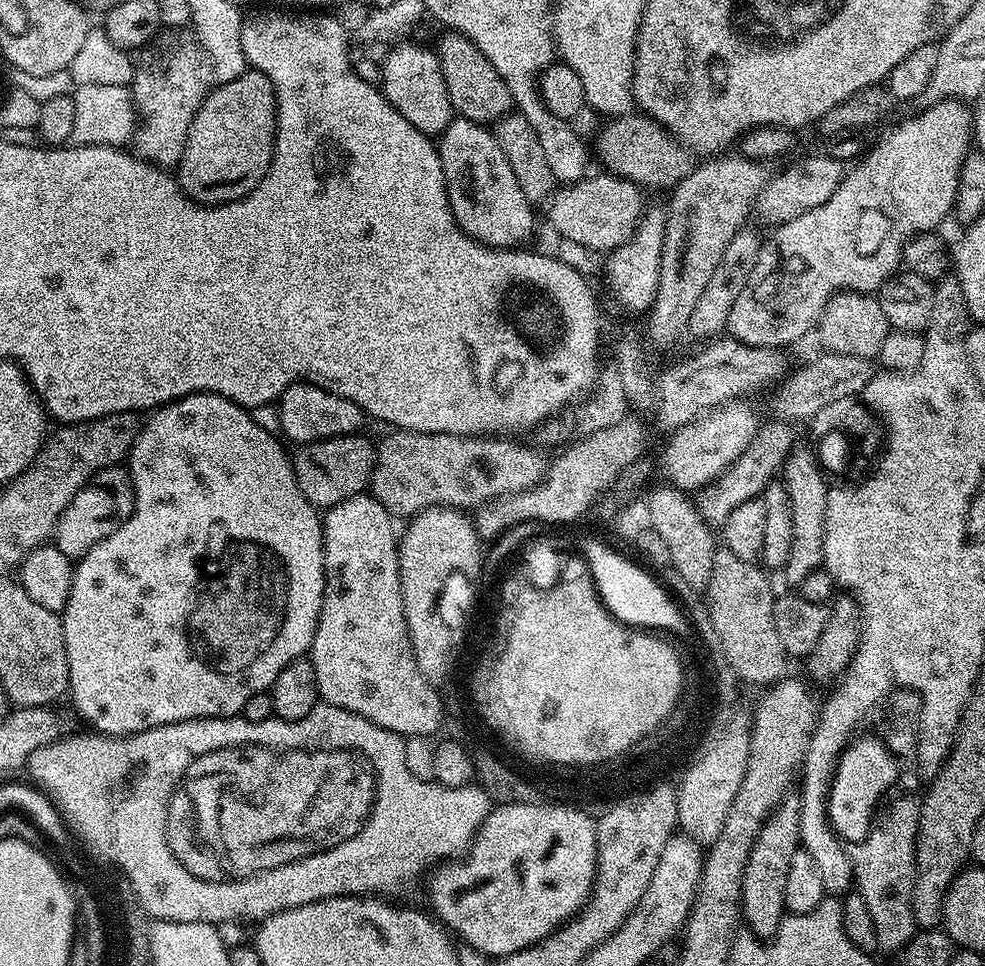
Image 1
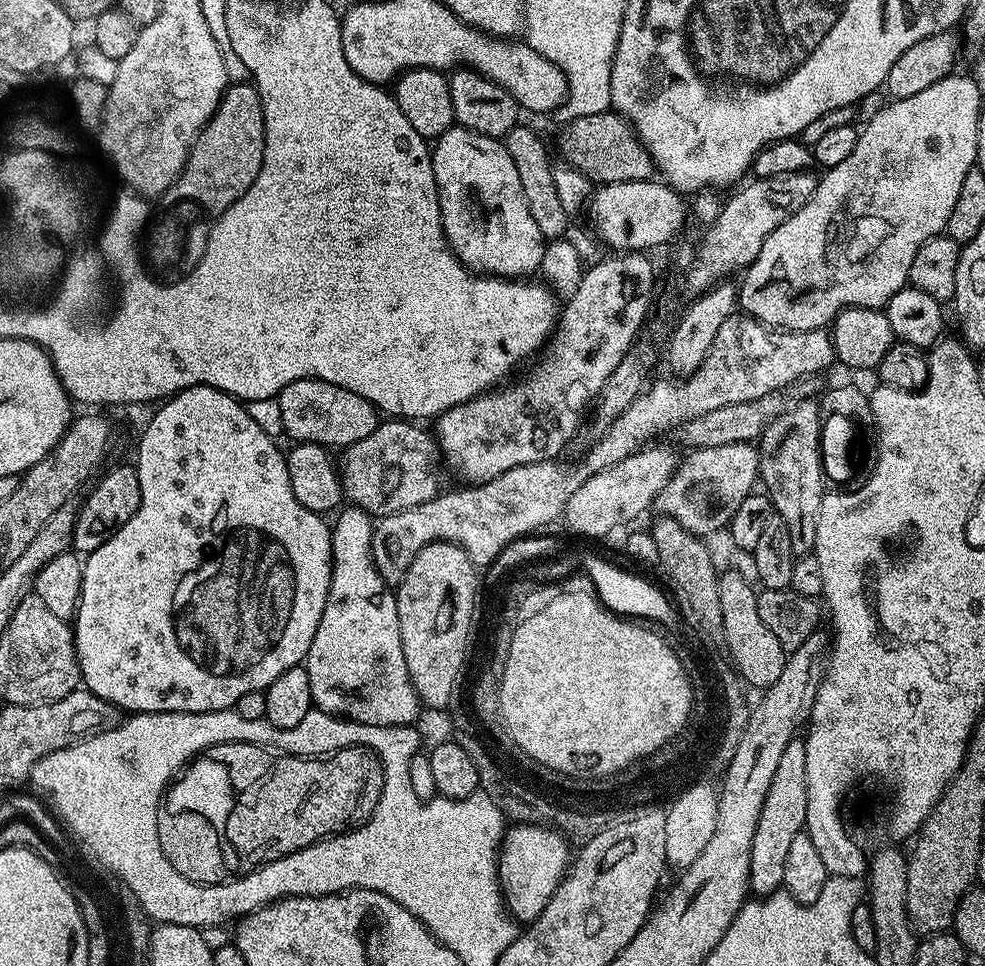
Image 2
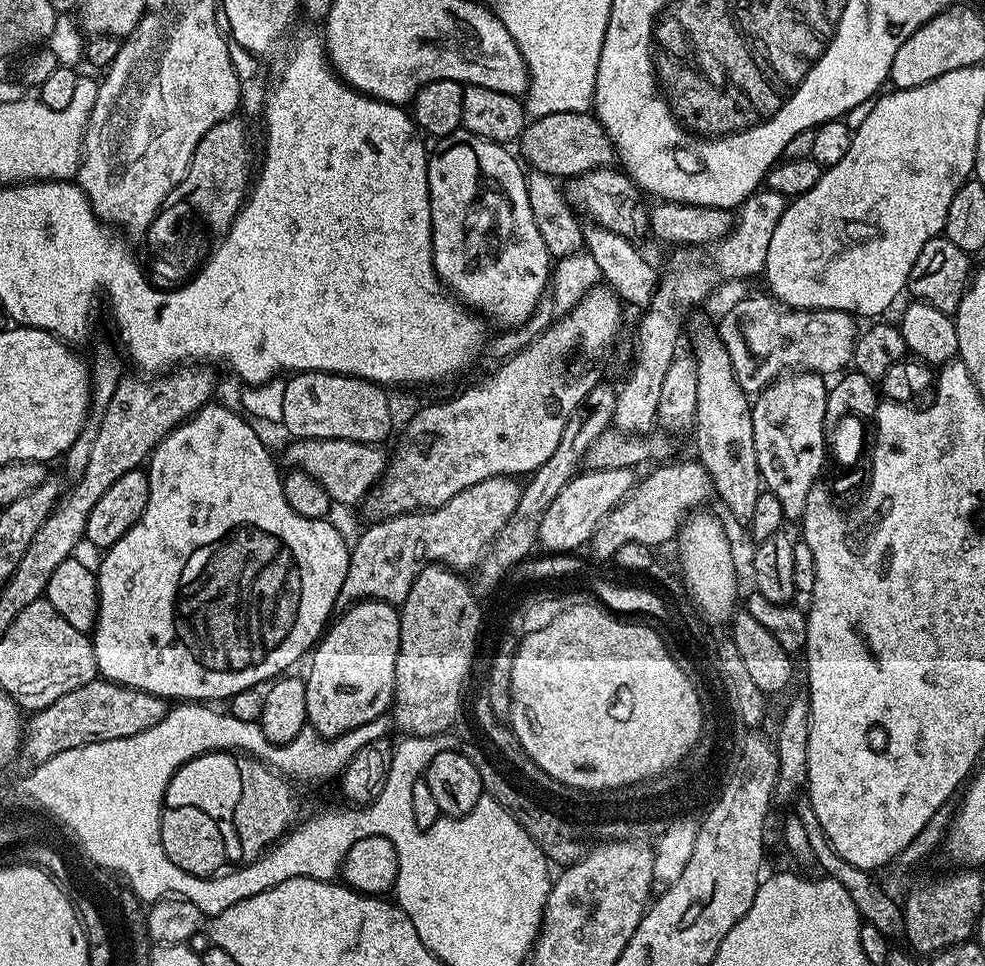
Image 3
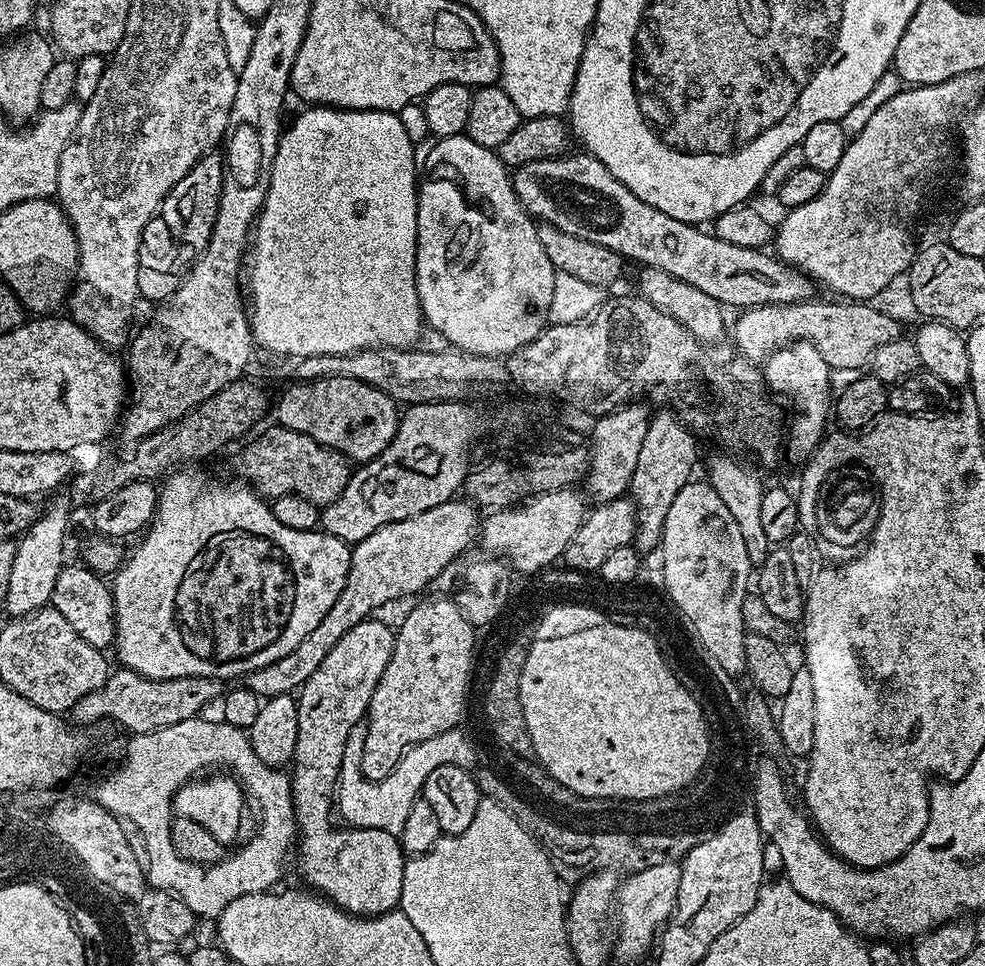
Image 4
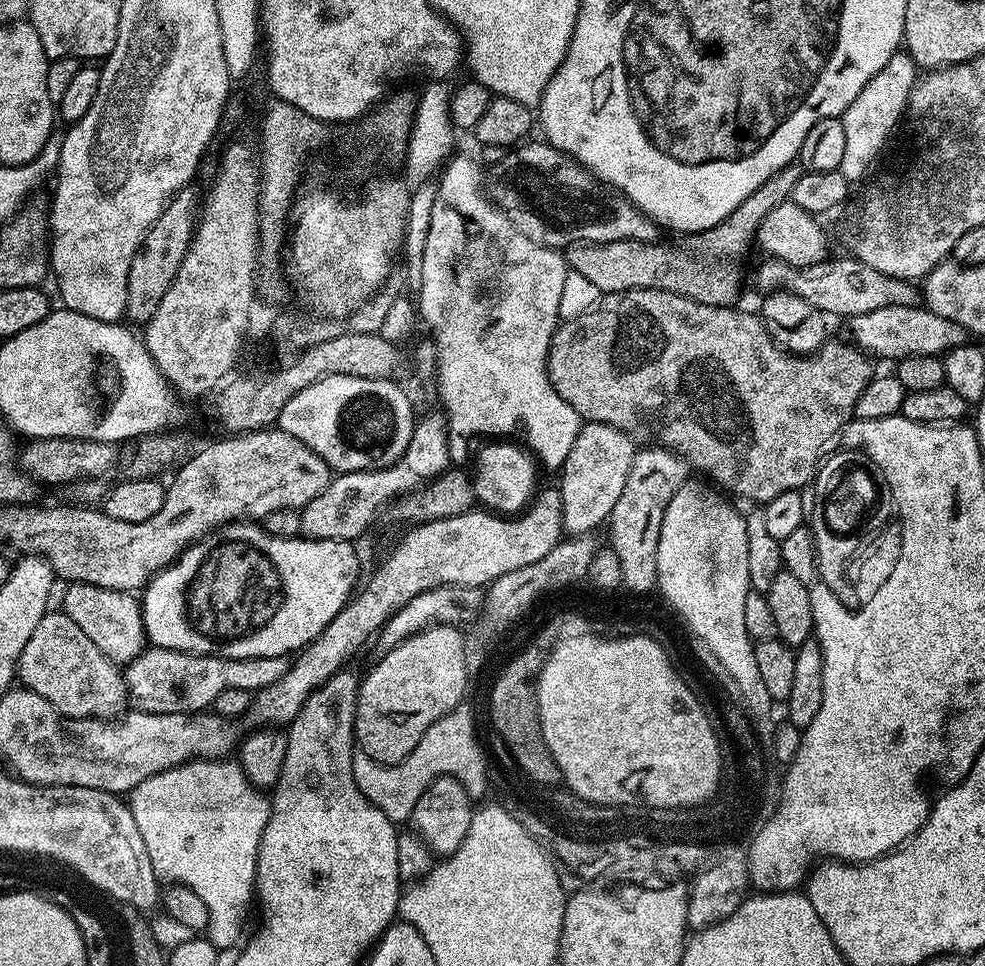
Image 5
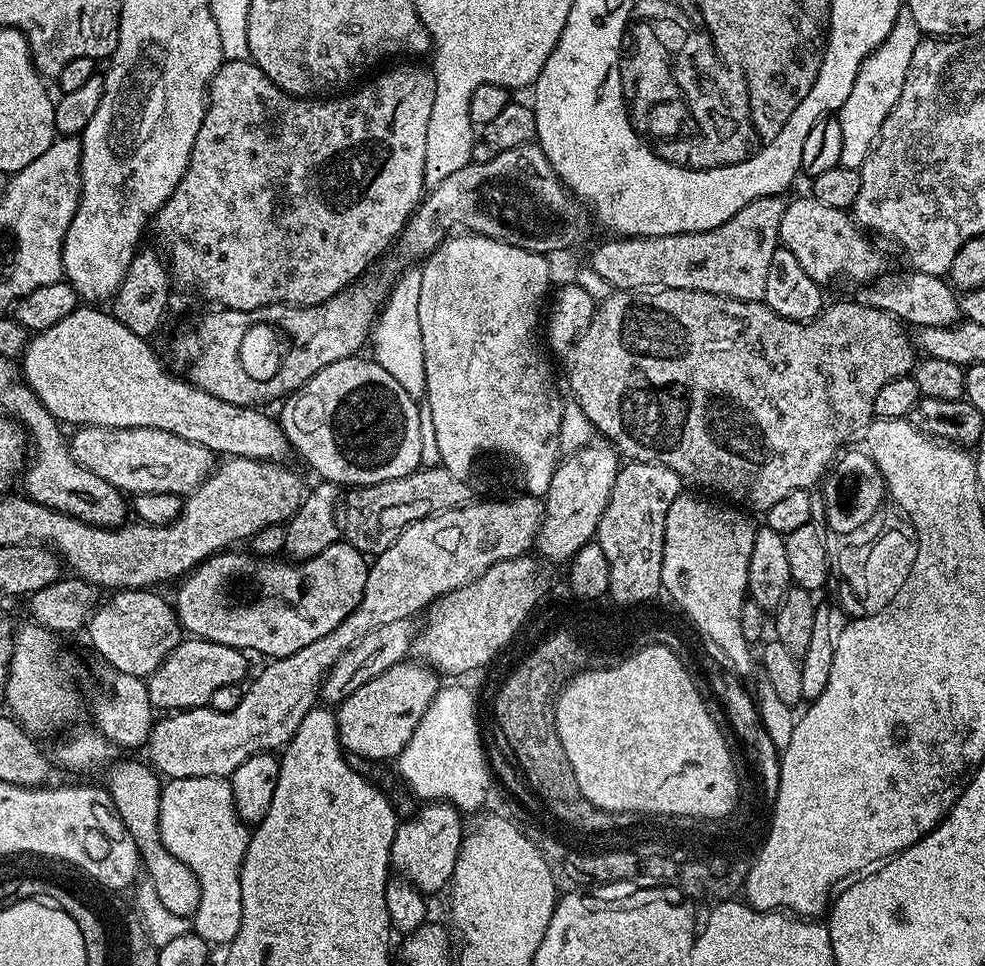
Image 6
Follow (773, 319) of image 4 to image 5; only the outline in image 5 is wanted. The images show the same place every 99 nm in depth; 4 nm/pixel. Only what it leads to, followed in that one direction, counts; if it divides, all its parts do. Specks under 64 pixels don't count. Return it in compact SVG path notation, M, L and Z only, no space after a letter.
M882 306L882 310L870 310L870 314L851 317L851 343L869 357L881 356L884 360L895 362L907 356L938 356L943 357L951 348L959 348L965 343L966 333L958 322L950 322L950 318L938 318L929 308L923 306Z

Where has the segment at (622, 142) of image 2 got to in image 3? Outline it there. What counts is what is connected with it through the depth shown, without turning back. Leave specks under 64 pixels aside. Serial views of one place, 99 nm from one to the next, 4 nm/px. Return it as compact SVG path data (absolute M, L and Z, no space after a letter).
M591 111L563 112L535 117L531 122L525 123L518 147L520 147L519 159L529 169L557 178L586 174L595 168L606 168L617 159L616 148Z

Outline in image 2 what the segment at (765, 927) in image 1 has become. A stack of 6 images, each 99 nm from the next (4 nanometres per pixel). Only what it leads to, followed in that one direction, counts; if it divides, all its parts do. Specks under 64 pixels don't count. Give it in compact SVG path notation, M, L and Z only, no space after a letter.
M803 739L792 740L782 750L782 758L774 770L770 790L766 790L766 802L762 802L762 814L758 814L758 826L754 826L754 846L750 846L751 895L763 898L781 891L786 874L786 857L790 845L798 834L805 831L806 822L806 746Z

